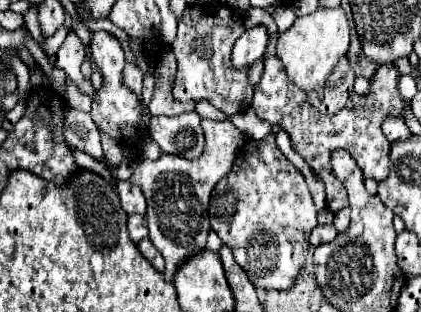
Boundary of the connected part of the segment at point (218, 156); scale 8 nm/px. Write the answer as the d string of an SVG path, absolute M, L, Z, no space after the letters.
M202 119L205 145L198 159L180 159L176 155L160 155L156 161L140 161L134 169L132 183L138 185L146 197L148 211L148 231L150 241L166 259L164 277L170 281L178 261L184 261L190 253L204 249L206 235L210 231L210 221L206 217L210 193L214 185L230 171L238 149L242 147L242 131L236 129L230 121L212 121Z

